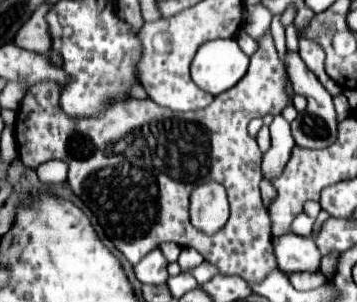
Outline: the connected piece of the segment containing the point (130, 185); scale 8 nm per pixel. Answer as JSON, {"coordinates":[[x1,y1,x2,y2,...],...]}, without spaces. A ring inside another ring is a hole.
{"coordinates":[[270,30,260,38,256,40,258,42,258,50,252,54,250,58,250,68,246,72,246,76,240,80,240,84,236,84,236,88,230,88,228,92,222,92,220,96,214,98,214,102,204,108,204,110,194,110,194,112,172,112,164,106,158,106,156,102,152,102,150,98,148,100,136,100,136,98,128,98,128,100,112,100,112,104,108,104,108,108,104,108,104,112,100,112,100,116,88,116,88,120,84,118,78,118,78,116,64,116,64,112,60,112,60,84,56,82,50,82,50,80,44,80,40,84,34,84,32,88,28,88,24,100,20,102,20,108,18,108,18,116,16,116,16,140,18,140,18,154,20,154,20,160,24,162,24,166,28,168,38,168,40,164,44,164,46,160,64,160,68,164,68,182,70,182,70,188,74,190,74,194,78,194,86,204,88,208,98,216,100,220,100,226,104,228,106,236,114,242,114,246,130,260,132,266,136,266,140,262,140,258,144,258,152,248,156,248,158,244,162,242,176,242,181,247,196,248,208,262,216,264,220,268,222,274,236,274,236,276,242,276,244,280,248,282,260,282,264,280,264,276,268,276,268,272,272,272,272,268,278,268,276,264,276,258,272,256,272,230,270,230,270,218,268,218,268,210,264,208,262,204,262,198,260,198,260,190,258,190,258,184,262,180,262,172,260,172,260,162,262,162,262,152,256,144,256,140,248,134,248,120,252,118,263,118,267,114,279,115,282,110,288,106,290,98,286,94,286,68,282,64,282,60,278,58,278,52,276,52,276,46,274,46,274,40,272,40,272,34],[210,180,216,180,220,182,226,192,228,192,228,200,230,200,230,218,226,222,226,226,216,232,216,234,206,235,201,231,198,231,195,227,192,227,189,217,189,197,190,192,204,184,204,182,210,182]]}

